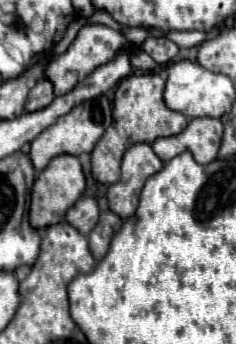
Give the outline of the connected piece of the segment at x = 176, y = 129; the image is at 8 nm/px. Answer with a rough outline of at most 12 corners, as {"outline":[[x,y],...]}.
{"outline":[[158,74],[118,84],[110,128],[94,146],[96,182],[120,180],[128,146],[184,130]]}

